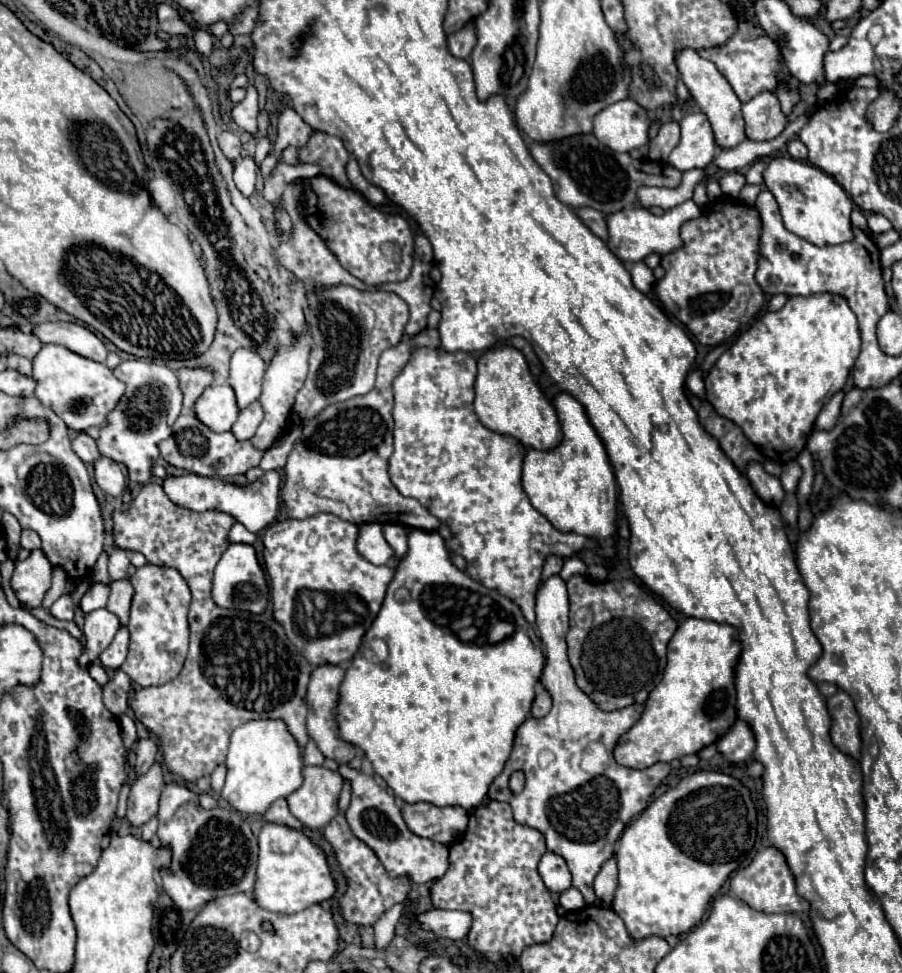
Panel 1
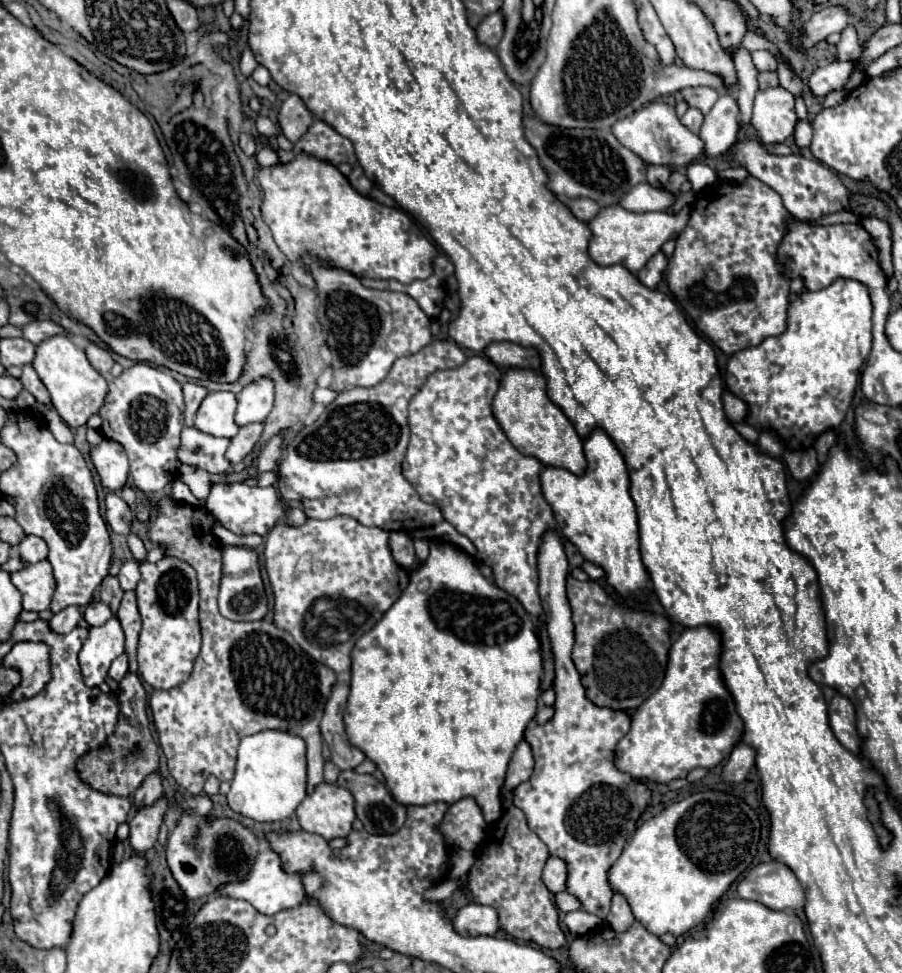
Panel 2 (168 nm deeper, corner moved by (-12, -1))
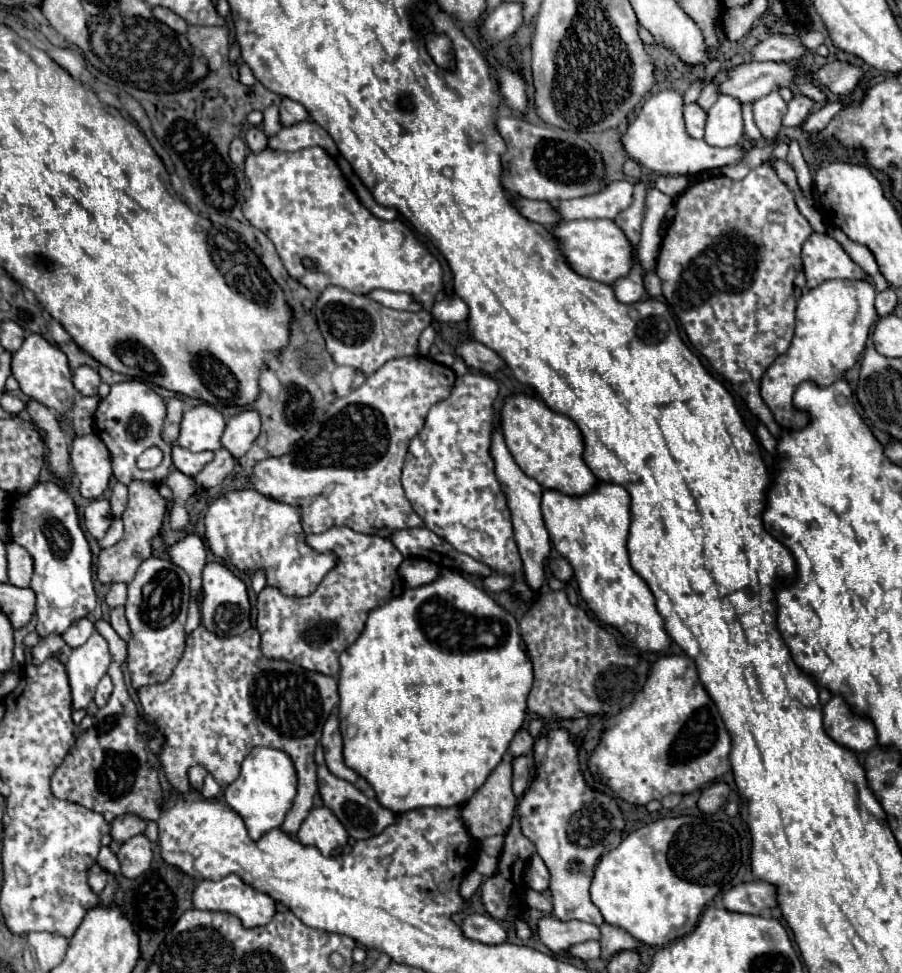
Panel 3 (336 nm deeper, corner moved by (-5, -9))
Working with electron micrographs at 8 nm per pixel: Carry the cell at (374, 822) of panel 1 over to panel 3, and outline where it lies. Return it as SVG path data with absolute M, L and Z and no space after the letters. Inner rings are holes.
M319 766L317 774L319 774L319 792L323 796L323 804L335 812L335 816L341 820L349 836L353 836L355 840L377 836L379 832L383 832L387 826L395 822L395 814L391 810L383 808L375 798L367 798L353 784L347 784L347 780L339 780L337 776L333 776L327 766Z

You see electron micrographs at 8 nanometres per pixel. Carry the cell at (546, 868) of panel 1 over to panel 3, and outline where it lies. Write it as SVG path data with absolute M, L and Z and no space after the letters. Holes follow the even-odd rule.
M533 854L527 868L525 868L527 884L537 892L545 892L549 888L549 878L551 878L551 874L549 874L545 862L537 854Z

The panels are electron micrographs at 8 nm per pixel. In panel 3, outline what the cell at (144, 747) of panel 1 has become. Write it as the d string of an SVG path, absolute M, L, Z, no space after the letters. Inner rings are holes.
M123 814L117 816L111 824L111 836L115 842L125 842L135 834L141 834L147 828L147 820L135 816L135 814Z

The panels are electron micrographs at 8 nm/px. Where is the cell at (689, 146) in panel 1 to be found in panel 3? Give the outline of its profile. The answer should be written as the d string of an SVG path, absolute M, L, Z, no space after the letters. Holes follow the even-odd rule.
M719 96L719 100L707 112L705 142L711 146L727 148L743 138L741 102L733 96Z

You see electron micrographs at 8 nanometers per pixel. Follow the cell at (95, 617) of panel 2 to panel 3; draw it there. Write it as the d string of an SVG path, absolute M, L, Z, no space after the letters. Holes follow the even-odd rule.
M81 618L75 624L71 624L67 632L63 632L63 640L71 648L77 648L77 646L85 644L93 632L95 632L95 624L91 620L87 620L87 618Z

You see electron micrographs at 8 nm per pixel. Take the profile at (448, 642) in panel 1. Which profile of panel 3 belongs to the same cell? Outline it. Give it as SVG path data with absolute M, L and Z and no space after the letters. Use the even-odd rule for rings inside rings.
M439 570L439 576L425 586L407 588L403 596L393 598L385 606L375 608L361 632L359 640L351 648L341 654L341 674L339 674L339 720L343 734L343 758L349 768L353 768L359 776L363 776L375 790L379 804L383 808L399 814L415 808L427 806L459 806L467 802L487 780L487 776L497 768L503 760L515 732L523 726L527 714L527 696L533 684L533 666L523 648L523 640L519 636L519 626L513 614L503 610L487 592L477 588L469 578L455 570Z

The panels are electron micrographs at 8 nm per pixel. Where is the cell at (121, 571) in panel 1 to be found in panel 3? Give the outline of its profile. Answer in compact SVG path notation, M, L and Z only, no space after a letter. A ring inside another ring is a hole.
M115 582L109 592L107 592L107 604L109 608L117 608L117 606L123 606L127 600L127 584L123 582Z

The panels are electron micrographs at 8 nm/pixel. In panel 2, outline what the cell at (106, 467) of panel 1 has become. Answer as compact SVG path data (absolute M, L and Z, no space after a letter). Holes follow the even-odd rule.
M102 440L90 448L90 460L100 476L100 482L110 492L122 490L128 480L128 460L124 448L114 440Z

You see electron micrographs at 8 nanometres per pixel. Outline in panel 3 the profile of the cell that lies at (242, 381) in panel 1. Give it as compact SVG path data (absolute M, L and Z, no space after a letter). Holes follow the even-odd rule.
M247 408L247 410L241 410L239 414L229 418L223 438L221 438L221 444L235 458L241 458L251 448L251 444L259 436L259 432L261 432L259 412L255 412L253 408Z

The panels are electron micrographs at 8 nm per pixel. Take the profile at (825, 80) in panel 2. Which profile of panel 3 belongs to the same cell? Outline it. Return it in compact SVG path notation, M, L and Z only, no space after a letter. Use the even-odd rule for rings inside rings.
M805 94L793 96L793 100L789 102L789 110L783 116L783 126L799 126L807 118L807 114L813 110L813 106L815 102Z

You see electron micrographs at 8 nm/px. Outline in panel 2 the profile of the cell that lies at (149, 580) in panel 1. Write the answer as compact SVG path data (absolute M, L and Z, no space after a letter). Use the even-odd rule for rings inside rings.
M164 556L158 562L142 562L140 564L142 578L136 586L136 598L138 598L138 610L144 622L144 628L140 632L138 640L138 674L144 682L148 682L152 688L174 688L182 684L190 672L192 664L200 652L200 626L198 626L198 582L194 568L174 556Z

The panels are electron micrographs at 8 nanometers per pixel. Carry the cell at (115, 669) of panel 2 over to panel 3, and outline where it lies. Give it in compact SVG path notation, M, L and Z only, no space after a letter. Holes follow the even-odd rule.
M105 674L97 686L97 692L95 692L95 702L97 706L105 706L109 696L111 696L111 690L113 690L113 684L111 684L111 678Z

